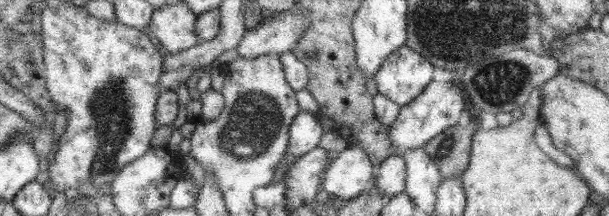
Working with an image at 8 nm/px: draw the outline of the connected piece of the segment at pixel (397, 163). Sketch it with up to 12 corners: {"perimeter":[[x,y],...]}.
{"perimeter":[[388,156],[373,185],[393,197],[405,190],[406,162]]}

